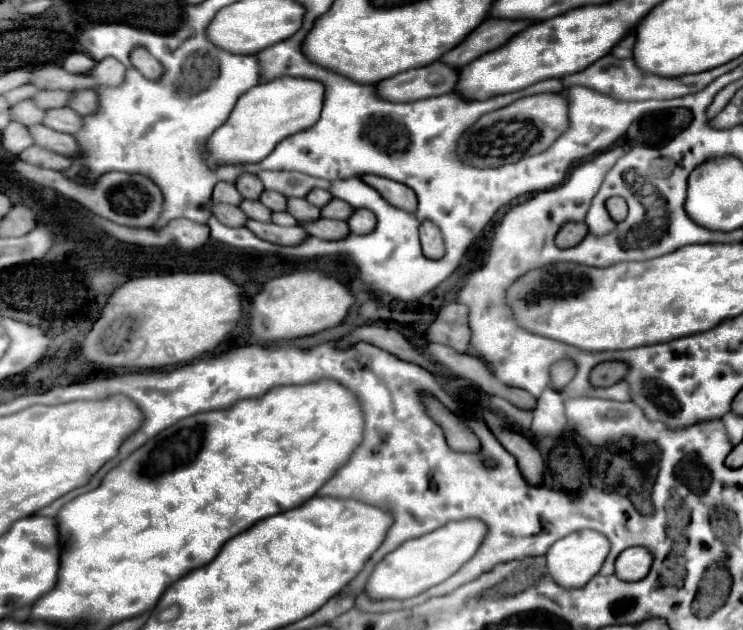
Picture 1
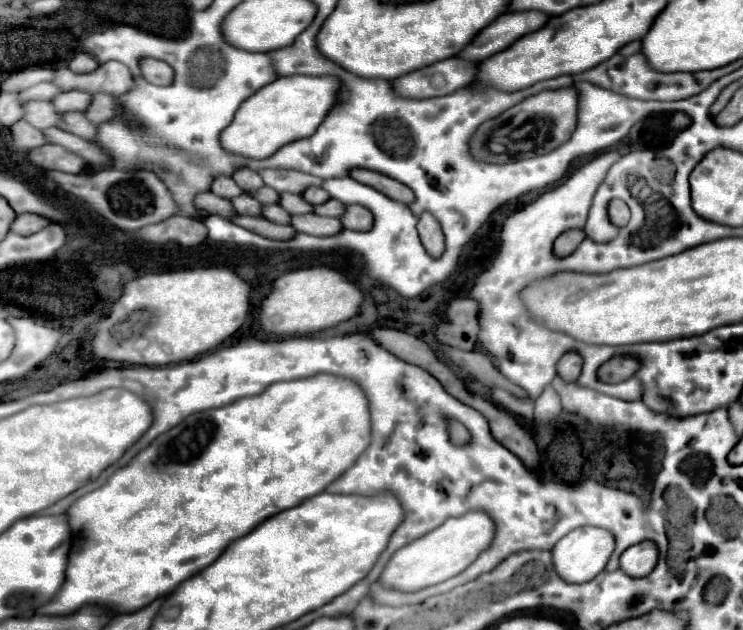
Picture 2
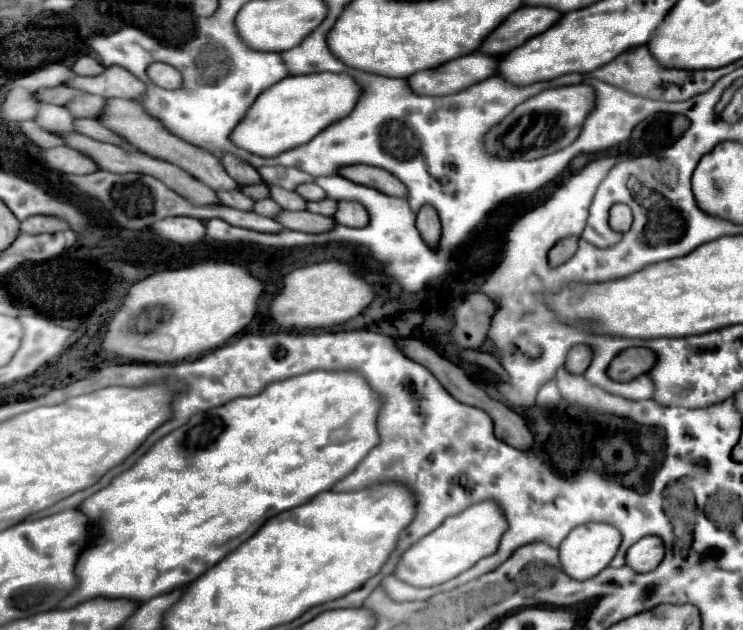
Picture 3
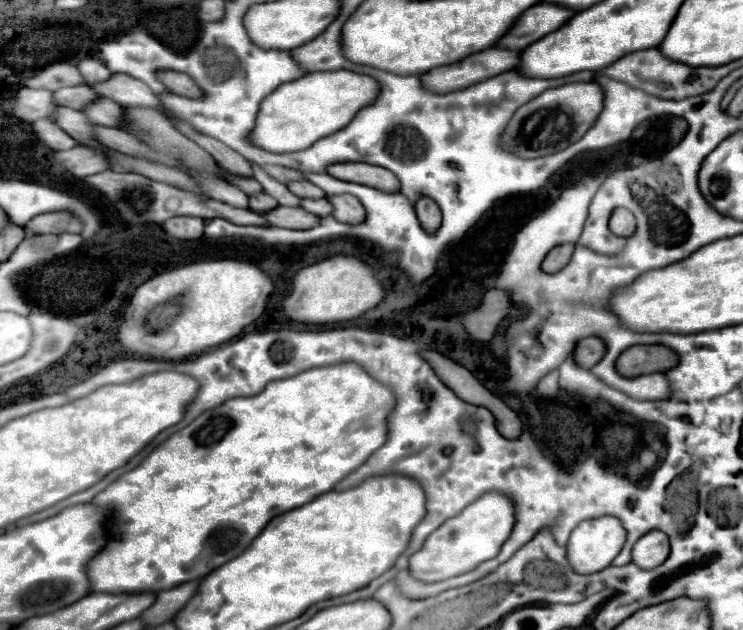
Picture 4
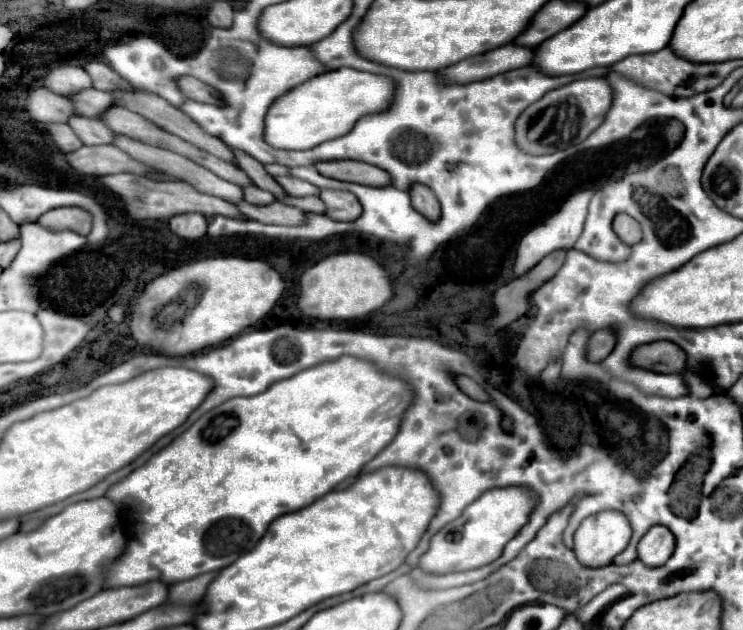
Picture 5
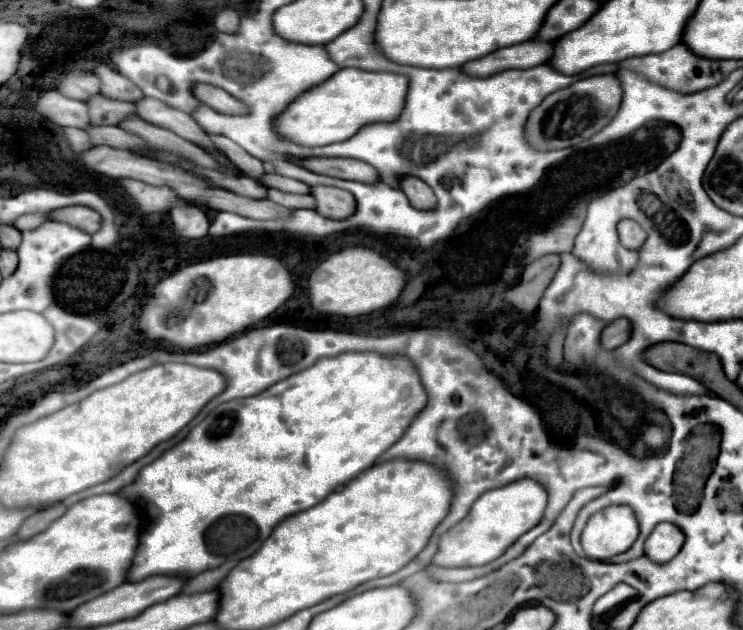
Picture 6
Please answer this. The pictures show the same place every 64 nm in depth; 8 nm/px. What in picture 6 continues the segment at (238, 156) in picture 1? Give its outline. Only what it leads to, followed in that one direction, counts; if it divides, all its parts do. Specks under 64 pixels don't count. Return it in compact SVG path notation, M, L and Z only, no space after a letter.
M342 68L324 84L306 92L276 120L276 130L288 140L304 146L326 146L352 138L360 128L378 122L394 122L404 110L408 94L408 78L390 72L366 72L358 68Z

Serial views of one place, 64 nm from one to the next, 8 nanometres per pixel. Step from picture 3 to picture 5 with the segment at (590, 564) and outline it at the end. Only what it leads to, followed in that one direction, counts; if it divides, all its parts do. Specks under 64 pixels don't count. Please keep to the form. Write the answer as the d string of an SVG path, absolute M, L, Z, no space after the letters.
M604 510L586 518L576 536L574 552L582 564L608 566L632 538L632 526L622 512Z

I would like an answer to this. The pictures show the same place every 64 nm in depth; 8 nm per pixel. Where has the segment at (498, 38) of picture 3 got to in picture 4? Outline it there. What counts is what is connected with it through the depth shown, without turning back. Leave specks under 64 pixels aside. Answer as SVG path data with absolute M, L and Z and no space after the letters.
M540 2L532 6L530 10L520 16L520 20L514 24L514 28L496 44L498 48L528 48L536 40L544 38L546 34L558 30L562 24L566 24L576 12L568 10L558 4Z

